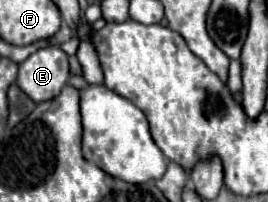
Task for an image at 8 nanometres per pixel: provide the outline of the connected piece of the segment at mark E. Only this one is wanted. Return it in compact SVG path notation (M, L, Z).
M48 46L36 50L20 64L16 84L38 104L56 98L68 78L68 56L58 46Z

